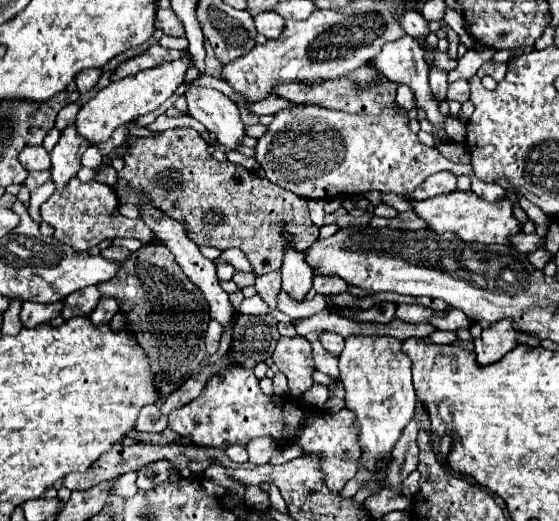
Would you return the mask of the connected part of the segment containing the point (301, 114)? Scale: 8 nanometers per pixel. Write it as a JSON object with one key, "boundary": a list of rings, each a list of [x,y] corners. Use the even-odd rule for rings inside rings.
{"boundary":[[[313,103],[281,109],[275,113],[267,133],[257,139],[255,161],[271,183],[303,199],[321,201],[367,191],[405,195],[433,173],[459,173],[453,169],[455,163],[445,167],[447,159],[411,133],[407,109],[399,103],[385,107],[379,115],[351,115]]]}

